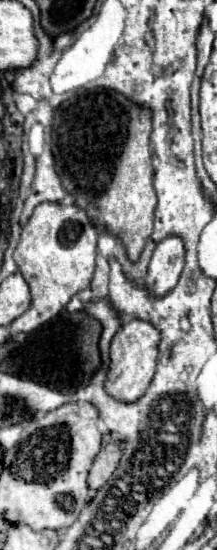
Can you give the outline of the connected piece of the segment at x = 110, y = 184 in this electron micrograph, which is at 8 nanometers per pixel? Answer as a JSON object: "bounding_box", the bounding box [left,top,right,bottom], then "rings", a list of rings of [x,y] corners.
{"bounding_box":[52,91,156,261],"rings":[[[80,91],[60,103],[52,123],[52,155],[54,169],[62,181],[62,187],[74,195],[74,205],[86,211],[92,225],[98,231],[108,231],[114,237],[122,239],[126,255],[130,261],[138,261],[146,241],[152,233],[156,193],[154,193],[154,175],[152,175],[152,151],[150,151],[150,133],[152,117],[148,109],[134,105],[120,93],[114,91]]]}

